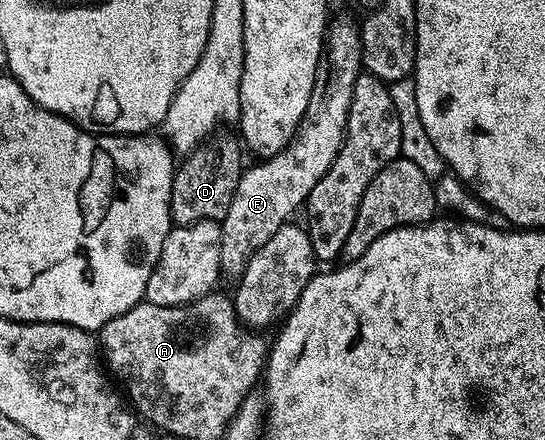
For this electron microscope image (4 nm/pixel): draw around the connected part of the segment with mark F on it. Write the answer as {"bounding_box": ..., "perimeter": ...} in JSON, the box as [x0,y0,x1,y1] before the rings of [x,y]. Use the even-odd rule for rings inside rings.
{"bounding_box":[220,16,363,278],"perimeter":[[[351,16],[330,17],[319,69],[314,76],[313,91],[293,138],[278,154],[266,157],[253,167],[246,167],[238,180],[229,210],[223,221],[220,221],[220,271],[226,277],[237,278],[242,275],[252,254],[292,217],[290,215],[298,207],[300,209],[306,203],[313,186],[336,160],[347,133],[353,86],[363,68],[360,27],[360,21]]]}

